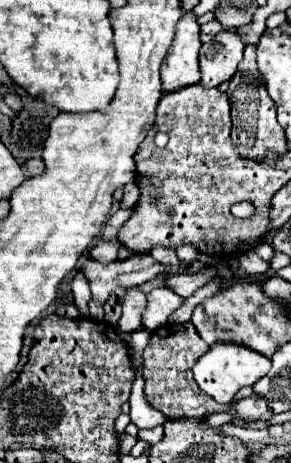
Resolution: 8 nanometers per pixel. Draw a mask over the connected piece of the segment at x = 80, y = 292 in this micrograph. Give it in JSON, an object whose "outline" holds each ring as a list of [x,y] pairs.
{"outline":[[[79,272],[75,276],[81,276],[81,282],[75,284],[75,306],[79,310],[79,316],[81,318],[87,318],[89,316],[89,310],[87,310],[87,302],[91,300],[91,290],[89,290],[89,282],[85,280],[85,276]]]}

